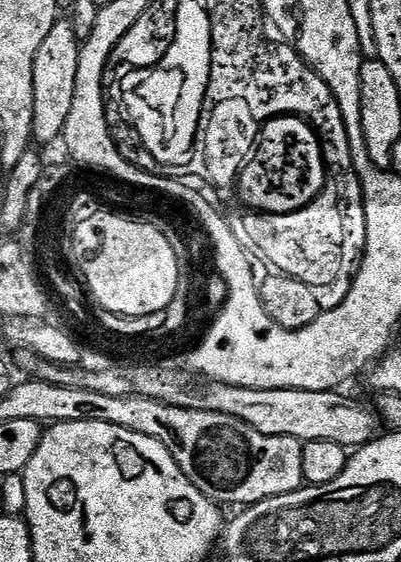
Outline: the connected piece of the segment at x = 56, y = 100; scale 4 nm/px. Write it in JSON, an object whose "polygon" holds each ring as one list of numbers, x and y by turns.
{"polygon":[[59,20,51,28,51,32,47,32,43,44,39,44,39,52,35,52,33,137,38,143,53,142,56,138,58,141,65,133,67,112,71,112,71,103,75,100,75,76,79,73,80,51,81,42,77,38,76,28,65,20]]}

